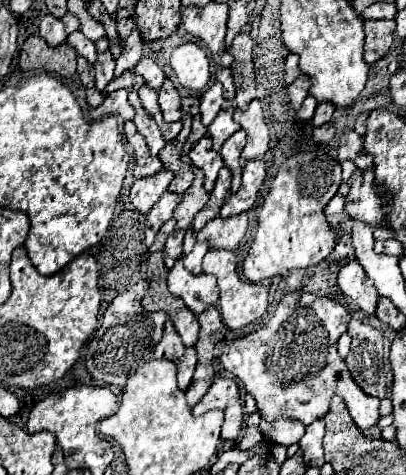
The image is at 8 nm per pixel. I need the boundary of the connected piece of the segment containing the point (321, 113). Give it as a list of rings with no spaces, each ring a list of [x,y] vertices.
[[[328,101],[320,103],[320,105],[318,105],[318,109],[316,109],[316,113],[314,113],[314,117],[312,117],[314,127],[324,125],[326,121],[330,121],[330,117],[332,117],[332,113],[334,113],[334,111],[336,111],[336,107],[334,107],[332,103],[328,103]]]

